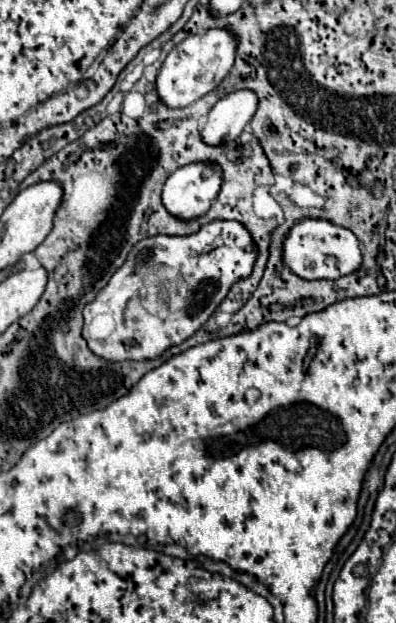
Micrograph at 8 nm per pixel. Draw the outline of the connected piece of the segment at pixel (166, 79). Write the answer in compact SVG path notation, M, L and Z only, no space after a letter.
M207 29L205 33L195 33L183 39L179 45L171 49L157 77L157 91L163 103L173 109L187 107L203 95L207 95L209 91L213 91L231 71L235 63L235 49L237 35L229 29Z

